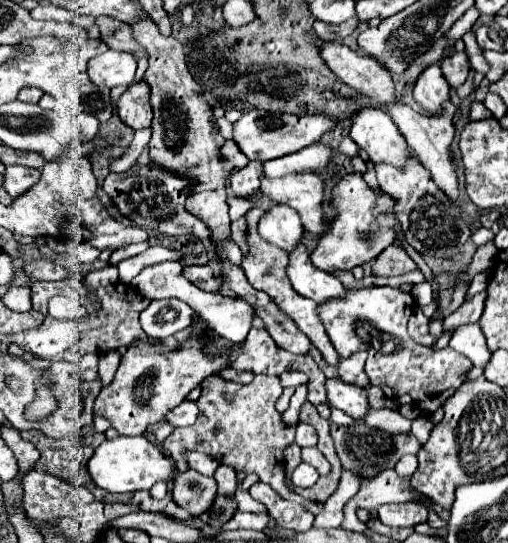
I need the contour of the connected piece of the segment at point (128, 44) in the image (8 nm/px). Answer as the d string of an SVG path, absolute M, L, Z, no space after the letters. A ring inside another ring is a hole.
M97 16L95 24L101 30L101 40L111 48L111 50L121 50L121 52L129 52L131 56L137 58L137 74L135 80L143 80L143 74L147 70L147 52L143 46L139 46L133 36L131 36L131 28L129 24L113 18L113 16Z

